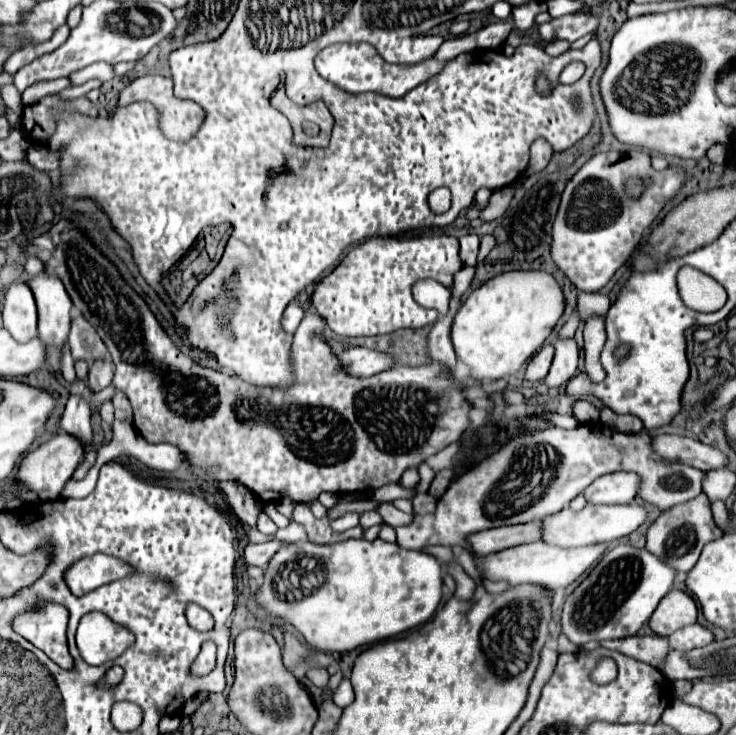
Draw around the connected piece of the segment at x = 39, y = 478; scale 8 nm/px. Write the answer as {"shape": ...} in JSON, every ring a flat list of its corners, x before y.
{"shape":[[59,433,53,439,49,439,47,443,39,445,37,449,29,451,29,455,23,459,15,479,19,479,21,483,25,483,25,487,33,489,35,493,39,493,41,501,51,501,57,499,63,485,71,479,73,471,77,469,77,465,81,463,83,455,85,455,87,445,81,443,77,437,69,435,69,433]]}

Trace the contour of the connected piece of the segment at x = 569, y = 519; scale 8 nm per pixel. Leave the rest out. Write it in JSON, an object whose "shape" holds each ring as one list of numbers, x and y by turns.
{"shape":[[587,505,581,511,563,509,555,515,549,515,541,521,543,525,543,541,559,545,559,547,581,547,593,543,611,543,625,535,637,531,647,519,647,509,643,505]]}

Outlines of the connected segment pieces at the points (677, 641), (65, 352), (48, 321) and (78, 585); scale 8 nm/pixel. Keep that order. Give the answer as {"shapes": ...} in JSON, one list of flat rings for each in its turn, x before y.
{"shapes":[[[695,623,695,625,689,625,681,631,675,631,673,635,669,635,669,645,677,651,691,651,695,647,705,647,709,645,711,641,715,641,715,635,711,629]],[[65,343,61,347,61,375,67,383,73,383,75,381,75,371,73,371,73,357,71,357,71,351,69,351,69,345]],[[41,271,29,277,29,287,35,295,37,313,39,313,39,337,51,347,51,365,57,371,59,367,59,347,67,341,71,325,71,299,63,283]],[[95,553,71,565,69,571,65,571,65,583,73,595,87,595,89,591,97,589,99,585,117,581,117,579,125,579,133,573,135,571,129,563,113,555]]]}

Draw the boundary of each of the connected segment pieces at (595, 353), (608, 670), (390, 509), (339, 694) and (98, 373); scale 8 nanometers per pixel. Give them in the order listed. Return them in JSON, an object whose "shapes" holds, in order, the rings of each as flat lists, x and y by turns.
{"shapes":[[[591,315,585,321,585,369,593,381,603,381,605,371,599,363,599,353,605,345,607,333,605,333,605,317]],[[599,659,591,677,595,683,611,683,617,677,617,665,611,659]],[[381,503,379,513,381,513,383,521,389,523,391,527,397,527,397,525,409,525,409,521,413,521,413,515,407,515,407,513,395,509,391,503]],[[343,679,343,681,339,683,339,687,335,689,333,701,335,701,335,705,339,705,341,709,345,709,347,705,353,703,353,699,355,699,355,691,353,691,351,681,349,681,349,679]],[[105,355,105,359,97,359,97,363,93,363,89,367,87,383,89,383,89,389,97,393,97,391,105,389,107,385,111,385,111,381,113,381,113,363,111,363,109,355]]]}

